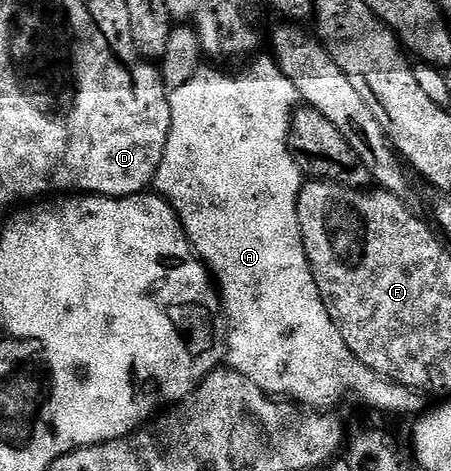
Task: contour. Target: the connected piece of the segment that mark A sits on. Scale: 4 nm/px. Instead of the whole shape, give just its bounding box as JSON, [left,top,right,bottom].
[152,58,431,417]

